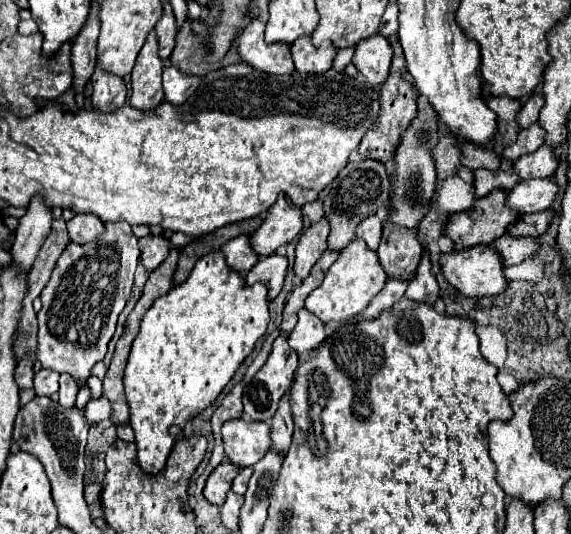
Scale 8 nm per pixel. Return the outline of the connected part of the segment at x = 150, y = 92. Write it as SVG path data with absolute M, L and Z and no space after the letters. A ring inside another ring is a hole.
M151 30L131 72L131 104L139 110L151 110L163 102L161 90L163 62L157 54L157 36Z

